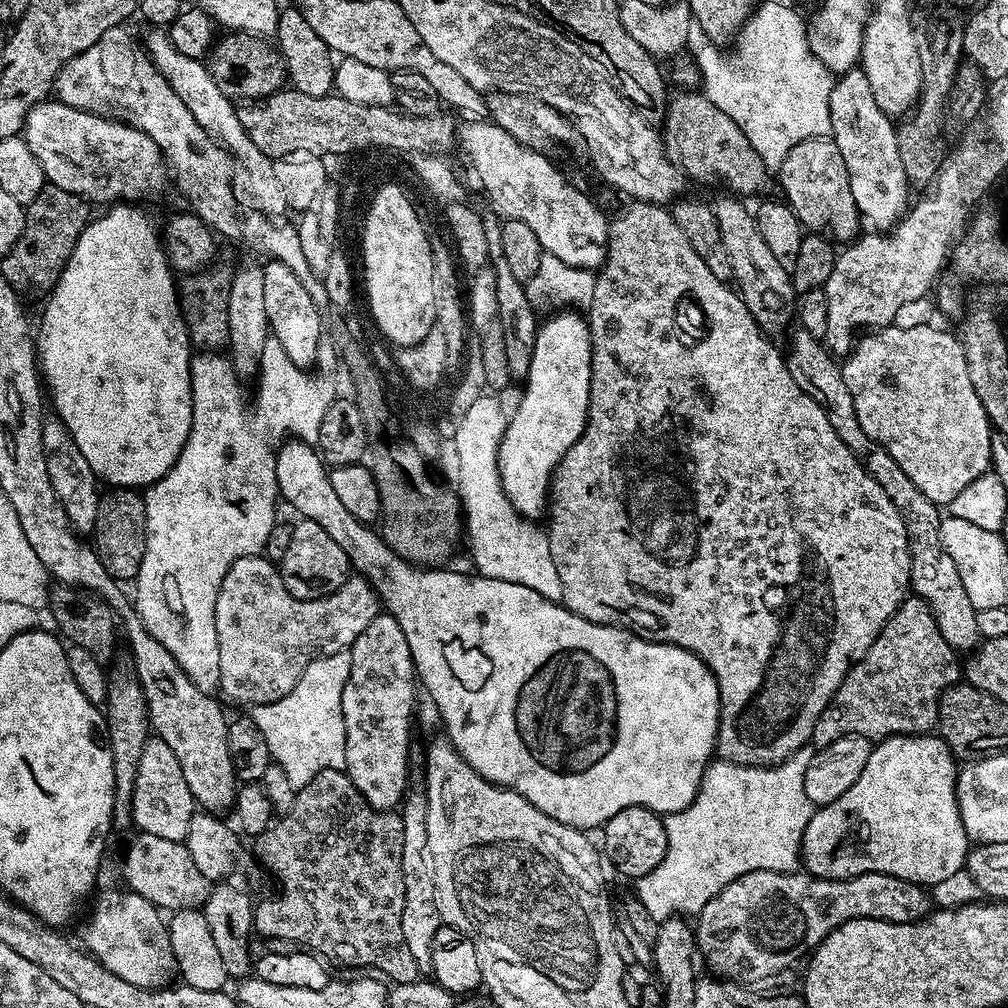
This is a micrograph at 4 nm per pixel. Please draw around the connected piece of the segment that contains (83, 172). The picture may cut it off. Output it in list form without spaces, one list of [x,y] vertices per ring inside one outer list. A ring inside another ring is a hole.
[[[55,98],[43,100],[32,107],[22,135],[30,150],[34,150],[34,158],[38,158],[45,181],[62,190],[70,190],[70,194],[78,194],[89,202],[97,200],[103,206],[113,202],[140,202],[143,196],[156,196],[170,184],[170,169],[164,163],[164,155],[147,134],[119,120],[66,106]]]

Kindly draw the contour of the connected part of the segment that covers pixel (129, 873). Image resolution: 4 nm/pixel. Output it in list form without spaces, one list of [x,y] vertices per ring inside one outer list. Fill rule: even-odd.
[[[141,831],[135,835],[124,852],[124,880],[128,883],[125,885],[161,910],[203,909],[214,884],[198,870],[198,866],[194,866],[187,846],[178,840],[158,838]]]

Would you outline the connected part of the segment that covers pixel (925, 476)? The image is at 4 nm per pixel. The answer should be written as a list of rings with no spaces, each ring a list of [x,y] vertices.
[[[888,326],[861,335],[843,361],[846,390],[854,398],[862,430],[888,451],[930,502],[947,506],[992,466],[994,427],[974,390],[974,382],[970,382],[966,354],[963,352],[958,362],[958,414],[892,414],[892,382],[884,376],[886,358]]]

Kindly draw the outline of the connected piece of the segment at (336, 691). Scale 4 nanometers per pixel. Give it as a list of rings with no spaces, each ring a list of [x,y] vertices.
[[[351,651],[311,660],[294,690],[277,704],[257,704],[254,712],[264,720],[263,747],[275,763],[286,770],[286,778],[298,790],[322,770],[346,766],[346,726],[342,718],[342,690],[350,678]]]

